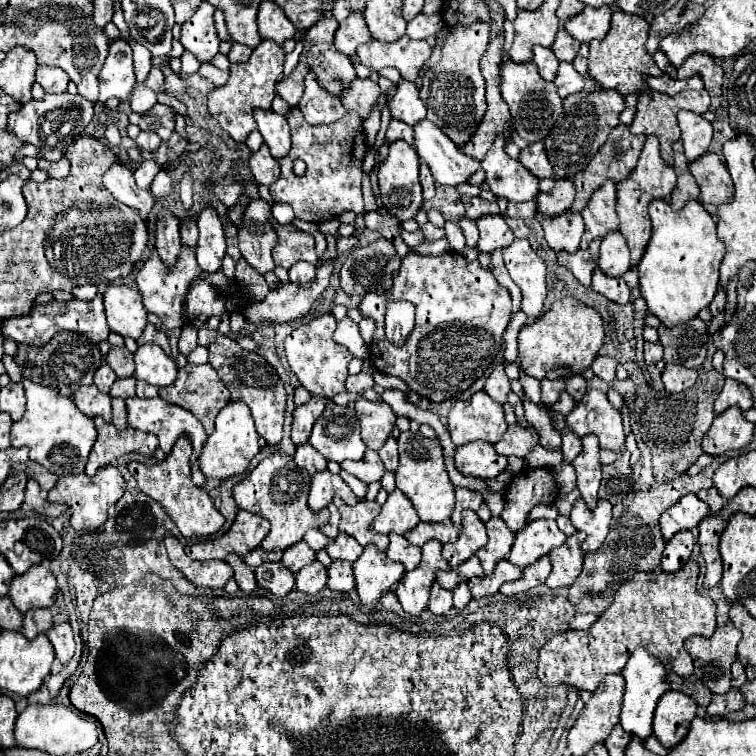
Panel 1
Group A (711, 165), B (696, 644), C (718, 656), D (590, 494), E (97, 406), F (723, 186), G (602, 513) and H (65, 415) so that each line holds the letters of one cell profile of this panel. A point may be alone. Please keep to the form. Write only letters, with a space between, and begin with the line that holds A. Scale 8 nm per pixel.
A F
B C
D
E
G
H

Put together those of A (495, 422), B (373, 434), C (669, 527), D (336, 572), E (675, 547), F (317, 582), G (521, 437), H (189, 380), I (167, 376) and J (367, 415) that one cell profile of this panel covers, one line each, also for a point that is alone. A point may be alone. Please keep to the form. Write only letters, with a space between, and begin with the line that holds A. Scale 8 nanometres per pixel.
A
B J
C
D
E
F
G
H
I

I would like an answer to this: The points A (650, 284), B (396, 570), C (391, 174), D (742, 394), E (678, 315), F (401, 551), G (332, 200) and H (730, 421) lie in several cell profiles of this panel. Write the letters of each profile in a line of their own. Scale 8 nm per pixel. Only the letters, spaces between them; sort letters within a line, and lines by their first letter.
A E
B
C
D
F
G
H

